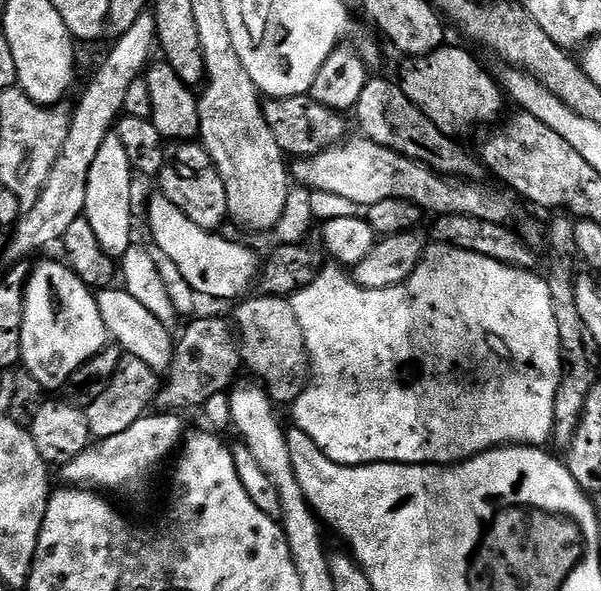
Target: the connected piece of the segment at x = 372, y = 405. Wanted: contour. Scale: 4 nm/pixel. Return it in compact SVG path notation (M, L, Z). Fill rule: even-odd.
M439 244L429 245L425 249L424 257L420 259L416 270L404 282L381 290L362 288L357 282L352 281L339 265L328 265L332 266L326 267L325 270L323 267L312 283L302 287L290 298L294 316L298 316L298 328L302 328L310 371L310 381L305 385L302 396L298 396L291 410L293 416L296 417L294 426L300 429L304 436L314 440L314 444L318 444L318 448L330 460L343 466L365 466L371 462L397 462L411 466L450 466L464 462L475 454L481 454L483 450L495 450L498 446L513 444L543 447L544 441L547 443L551 439L554 424L554 396L558 390L563 366L560 360L558 325L554 320L550 288L541 275L539 278L539 273L520 270L517 266L507 266L488 256L476 255L474 252L460 250L458 247ZM408 358L414 358L412 364L408 364L408 370L412 372L414 378L406 380L406 386L388 384L390 392L402 394L398 398L402 398L404 404L402 406L386 404L384 412L390 412L390 414L384 414L382 418L380 416L382 402L374 400L374 380L378 380L382 372L392 372L400 362Z

